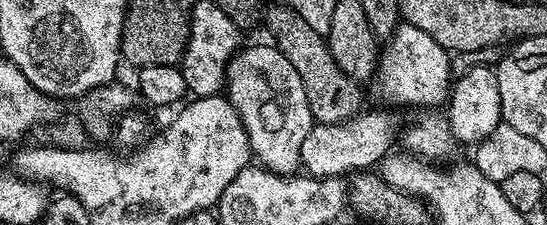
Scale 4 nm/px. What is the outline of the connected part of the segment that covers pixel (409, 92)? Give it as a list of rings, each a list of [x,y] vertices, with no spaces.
[[[400,21],[398,28],[382,47],[379,65],[369,79],[371,94],[379,104],[393,102],[397,106],[419,106],[415,108],[442,107],[451,96],[451,58],[449,51],[441,48],[433,36],[421,32],[421,28],[413,28],[413,24]]]

